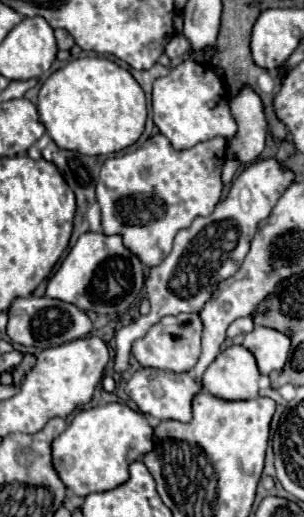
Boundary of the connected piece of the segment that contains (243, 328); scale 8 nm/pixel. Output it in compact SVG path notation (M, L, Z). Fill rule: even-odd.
M241 317L241 319L237 319L237 321L233 321L231 325L229 325L229 329L227 329L227 337L229 339L233 339L235 335L247 335L247 333L251 333L255 329L255 323L253 323L253 319L251 317Z

